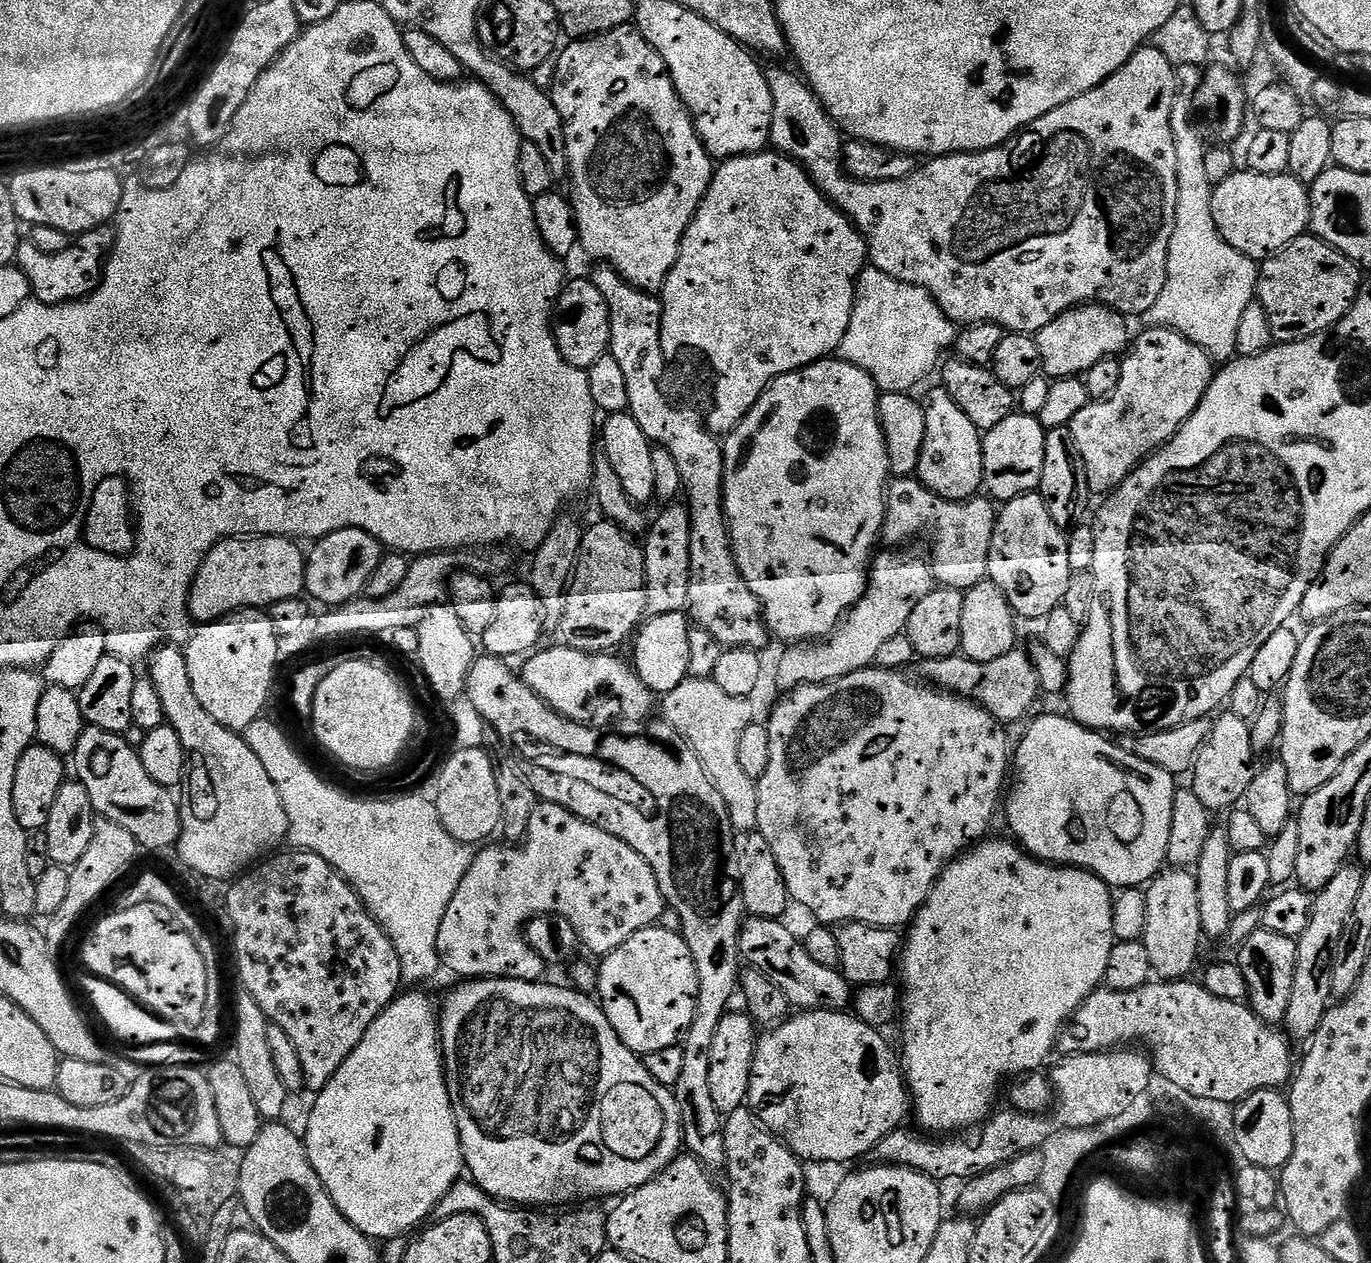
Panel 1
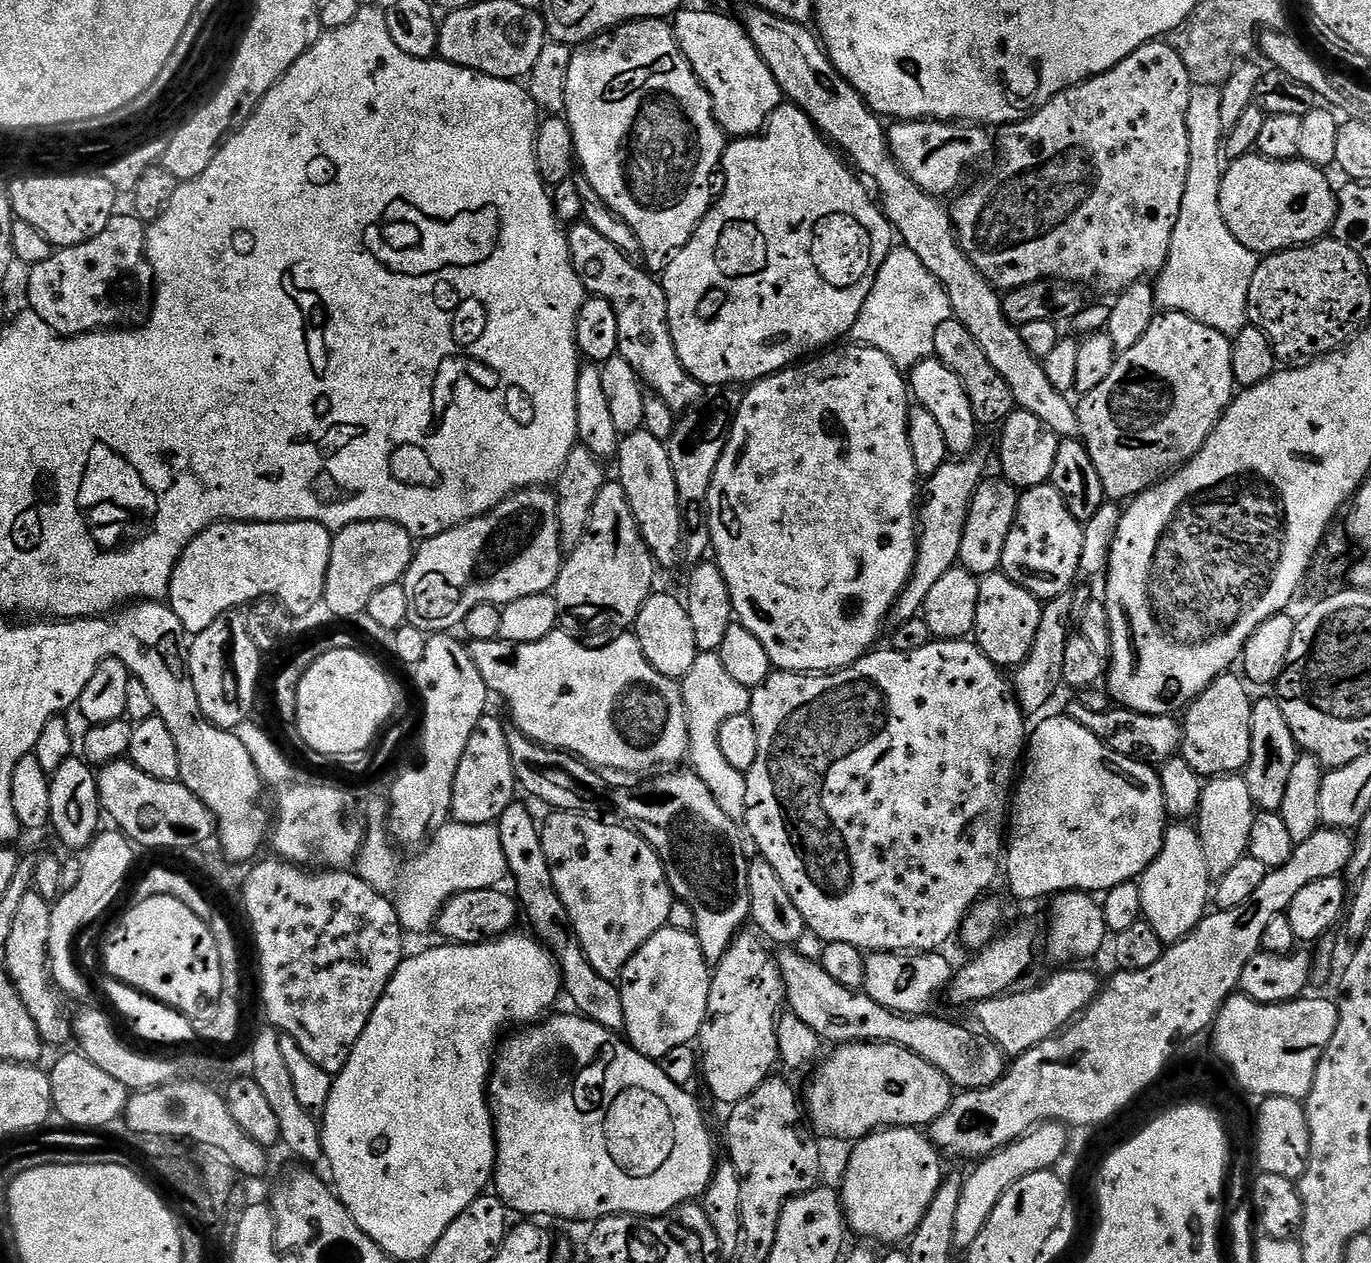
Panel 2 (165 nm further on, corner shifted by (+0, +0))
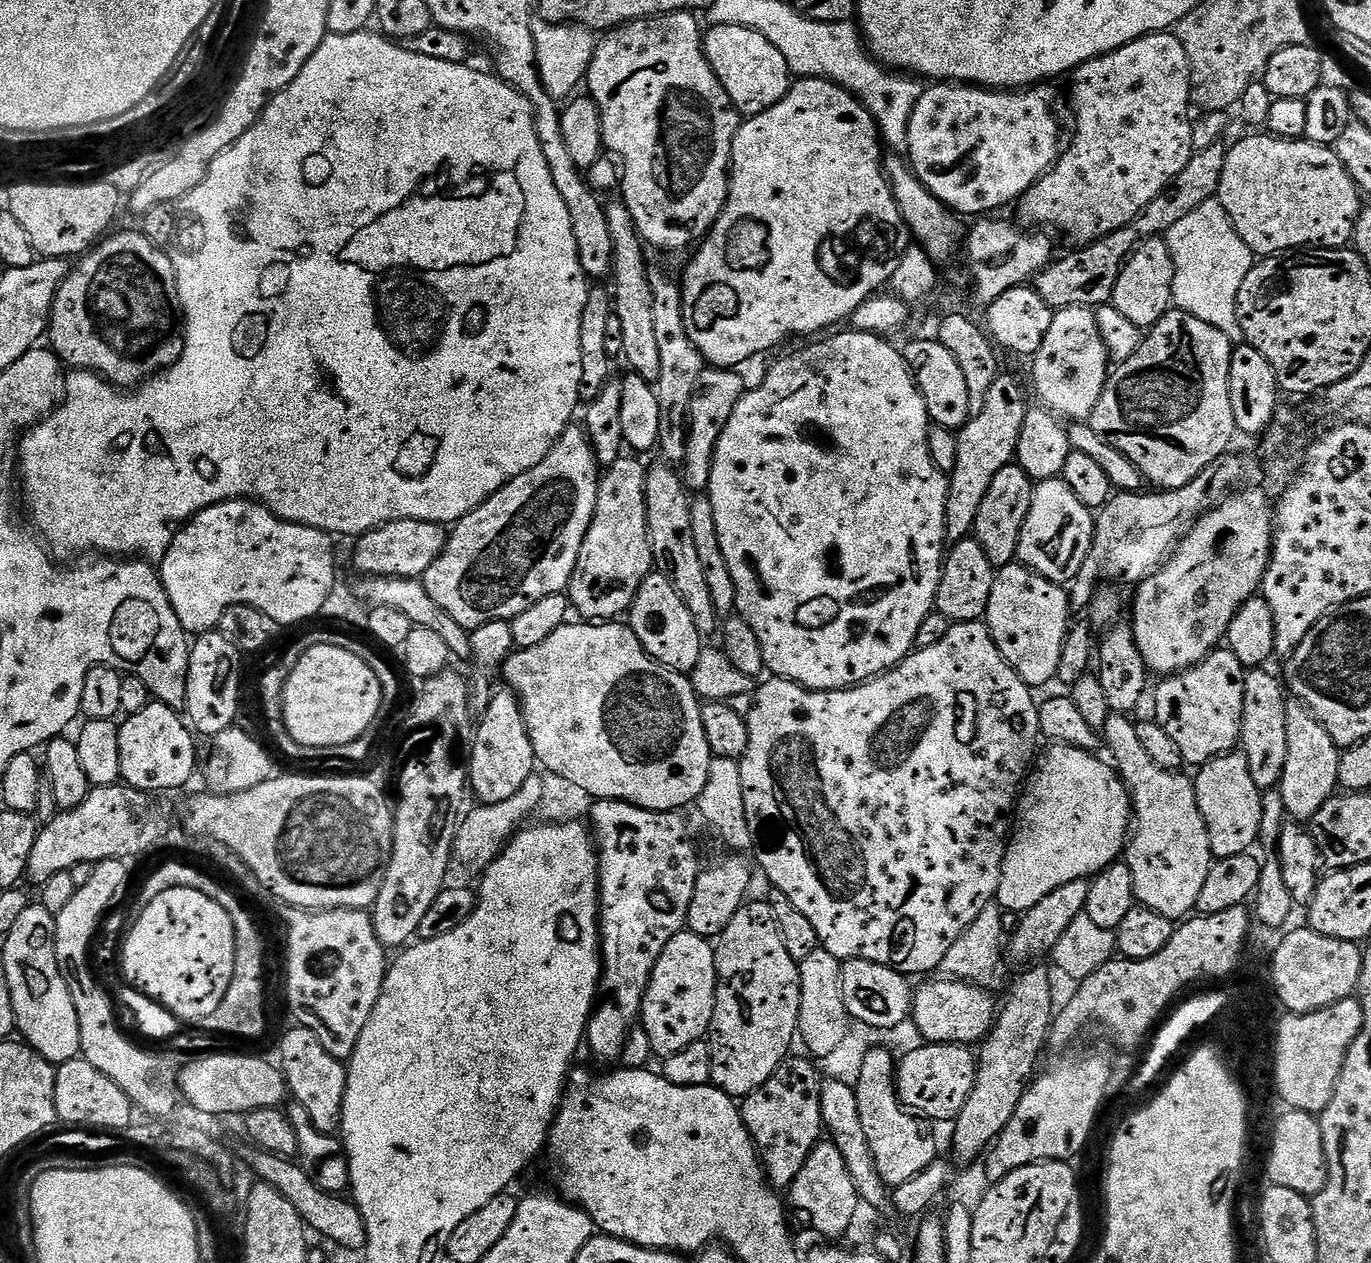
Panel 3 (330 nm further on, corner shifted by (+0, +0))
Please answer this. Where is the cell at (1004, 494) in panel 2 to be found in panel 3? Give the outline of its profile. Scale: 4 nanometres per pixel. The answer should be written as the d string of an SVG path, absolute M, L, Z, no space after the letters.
M1013 462L998 470L994 482L990 482L990 490L986 490L986 498L982 498L974 538L979 541L982 550L986 550L986 556L990 558L992 567L997 570L1005 568L1017 559L1018 538L1022 534L1026 514L1030 514L1033 487L1034 481L1028 471L1021 468L1019 463Z

